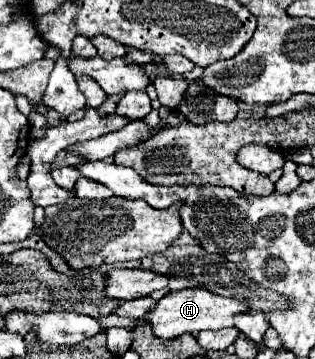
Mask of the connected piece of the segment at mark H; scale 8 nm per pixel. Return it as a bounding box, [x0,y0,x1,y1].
[144,288,254,338]

